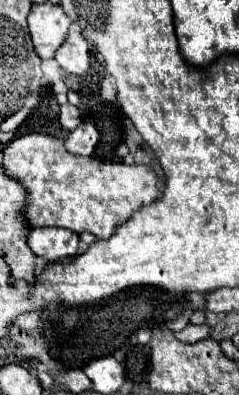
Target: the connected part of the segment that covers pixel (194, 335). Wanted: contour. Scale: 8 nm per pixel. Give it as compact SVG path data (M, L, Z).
M203 323L203 325L187 325L183 331L177 331L175 337L183 343L197 343L197 341L203 341L209 337L209 325Z

